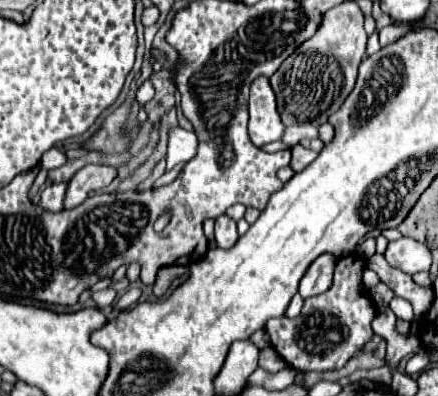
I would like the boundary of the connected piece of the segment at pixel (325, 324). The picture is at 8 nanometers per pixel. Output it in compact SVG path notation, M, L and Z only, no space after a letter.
M349 255L337 261L333 285L317 295L307 299L303 311L295 317L271 319L265 325L271 347L297 371L333 371L341 369L357 349L361 349L373 337L371 321L375 317L375 305L371 297L359 293L361 275L365 261L359 255Z

